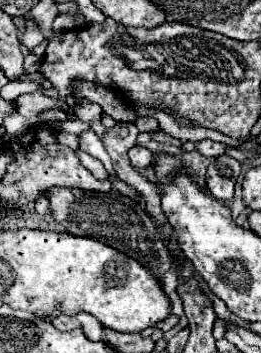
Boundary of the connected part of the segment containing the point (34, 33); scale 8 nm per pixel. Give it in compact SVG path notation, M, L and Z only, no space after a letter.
M32 17L26 19L26 29L24 29L24 33L18 35L18 41L22 45L26 45L28 49L32 49L32 47L36 47L36 45L40 45L44 41L44 35L42 35L40 25L38 25L36 19L32 19Z

